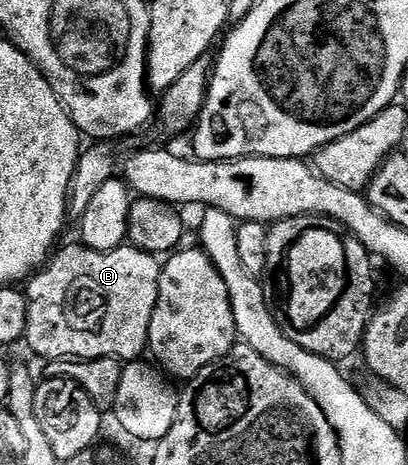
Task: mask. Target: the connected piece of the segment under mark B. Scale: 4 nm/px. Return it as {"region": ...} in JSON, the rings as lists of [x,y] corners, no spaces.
{"region":[[[81,245],[64,247],[25,284],[28,317],[24,343],[42,361],[137,360],[138,354],[147,350],[152,309],[158,300],[162,276],[159,256],[131,245],[111,251],[93,251]]]}

